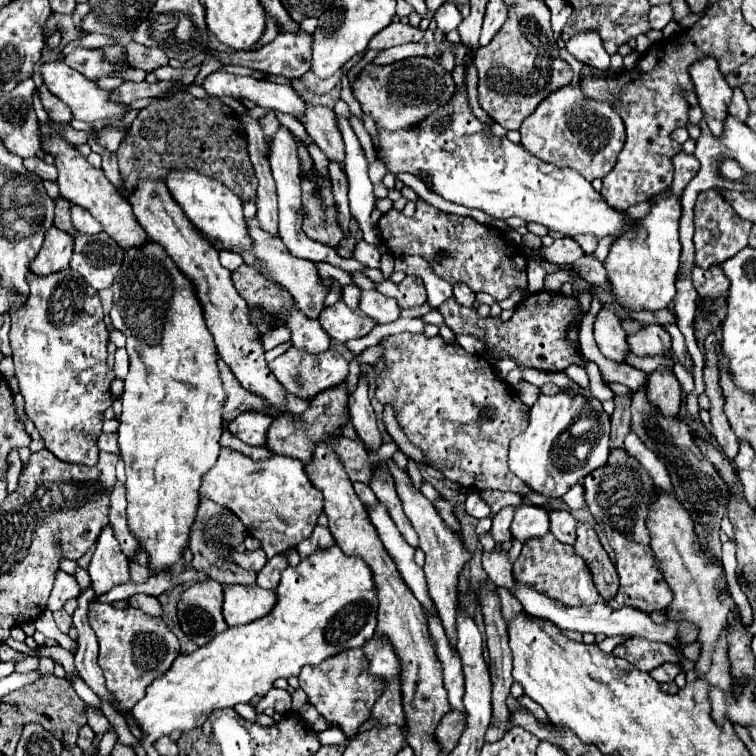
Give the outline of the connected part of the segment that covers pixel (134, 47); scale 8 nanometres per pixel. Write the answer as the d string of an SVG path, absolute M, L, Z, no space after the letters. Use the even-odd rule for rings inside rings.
M130 41L126 45L126 55L128 55L128 63L130 67L138 67L144 71L154 71L156 67L168 65L168 57L160 47L144 47L136 41Z

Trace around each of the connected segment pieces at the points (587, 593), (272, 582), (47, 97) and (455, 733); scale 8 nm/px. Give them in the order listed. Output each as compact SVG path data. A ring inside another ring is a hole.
M550 533L542 539L528 539L524 543L520 557L514 563L514 575L520 583L532 585L536 591L564 603L564 605L592 605L600 601L600 593L594 587L592 573L580 555L576 555L572 545L556 541Z
M276 555L276 557L272 557L262 569L260 569L260 573L258 573L258 585L260 587L264 587L264 589L276 589L278 587L278 583L280 583L280 573L286 569L286 559L284 559L284 555Z
M44 85L38 89L40 91L40 99L42 99L42 105L48 113L48 117L54 121L54 123L60 123L60 125L68 125L68 121L72 121L72 113L68 111L68 107L56 99L56 95L52 95Z
M450 711L436 729L436 737L448 755L452 747L456 747L460 733L464 733L464 711Z

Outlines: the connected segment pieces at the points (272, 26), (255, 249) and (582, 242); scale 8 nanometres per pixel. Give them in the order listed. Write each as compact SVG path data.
M266 13L266 31L264 31L264 35L262 35L262 39L260 39L260 43L256 43L256 47L252 47L252 49L260 49L264 43L268 43L268 41L272 41L274 37L278 35L278 27L276 27L276 23L274 23L274 19L270 19L270 15Z
M248 217L248 235L252 235L252 251L236 251L236 247L220 247L220 243L212 243L212 247L216 247L216 251L238 253L248 267L256 267L264 277L280 283L294 297L296 305L300 307L300 311L304 311L304 315L308 315L310 319L318 319L322 311L322 301L328 295L328 289L324 285L318 285L320 275L318 275L316 265L312 261L292 257L290 251L284 247L284 243L280 243L280 237L264 233L256 217Z
M580 235L580 237L574 237L574 241L582 247L584 253L594 253L594 249L598 245L598 239L594 239L592 235Z

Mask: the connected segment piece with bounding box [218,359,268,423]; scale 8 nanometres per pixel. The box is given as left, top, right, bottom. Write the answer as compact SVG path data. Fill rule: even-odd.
M222 359L220 361L220 377L224 381L224 387L226 387L226 393L228 393L228 399L226 399L226 405L224 405L224 421L232 421L234 417L238 417L242 411L260 411L260 413L266 413L268 407L264 407L264 401L248 391L244 391L244 387L240 387L240 383L236 381L236 377L232 377L232 371L224 365Z

